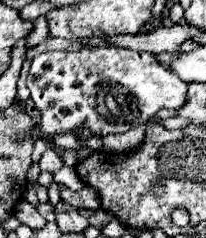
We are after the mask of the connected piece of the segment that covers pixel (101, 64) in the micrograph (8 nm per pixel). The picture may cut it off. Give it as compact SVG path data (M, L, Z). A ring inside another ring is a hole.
M105 45L81 47L77 51L47 51L37 55L29 67L27 87L41 113L41 123L18 135L19 140L31 133L35 139L53 139L59 133L81 131L83 127L99 137L125 133L155 117L161 109L179 109L187 99L187 83L183 83L173 69L163 67L155 55ZM101 89L109 95L109 117L101 117L95 109L95 95Z

